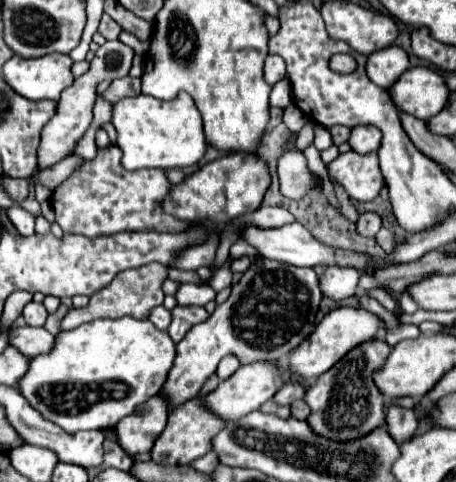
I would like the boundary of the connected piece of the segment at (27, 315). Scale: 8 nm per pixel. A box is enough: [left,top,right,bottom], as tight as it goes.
[23,302,47,326]

